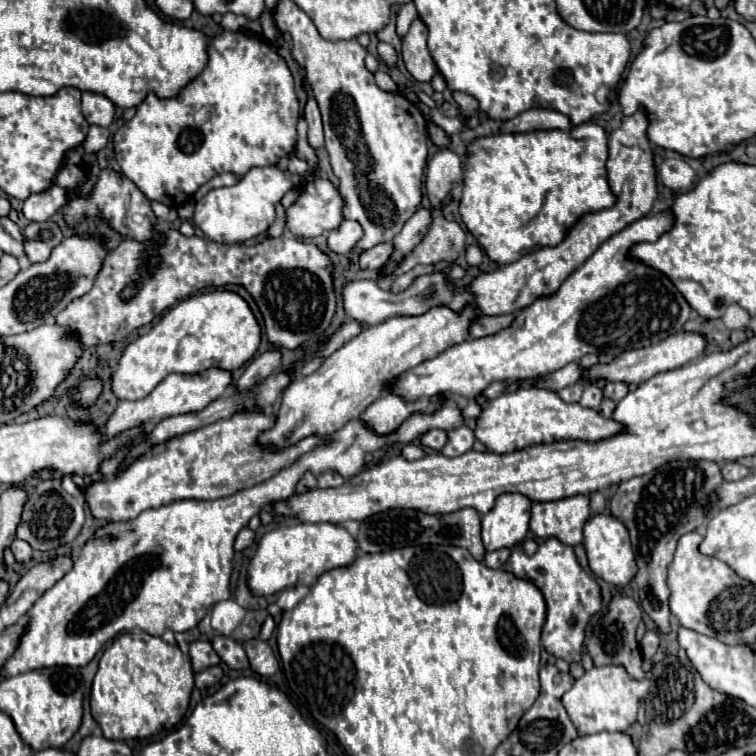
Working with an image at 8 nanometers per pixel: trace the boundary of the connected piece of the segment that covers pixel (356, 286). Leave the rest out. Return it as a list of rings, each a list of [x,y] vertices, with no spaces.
[[[432,272],[426,276],[420,276],[414,280],[414,284],[400,292],[400,294],[392,294],[382,290],[374,280],[356,280],[356,282],[346,282],[344,290],[342,290],[342,306],[344,312],[358,320],[358,322],[366,322],[370,326],[374,324],[382,324],[388,318],[398,318],[398,316],[422,316],[426,314],[430,308],[434,306],[446,306],[454,312],[462,312],[466,306],[474,304],[474,296],[468,292],[456,292],[450,288],[448,280],[444,278],[444,274],[440,272]]]

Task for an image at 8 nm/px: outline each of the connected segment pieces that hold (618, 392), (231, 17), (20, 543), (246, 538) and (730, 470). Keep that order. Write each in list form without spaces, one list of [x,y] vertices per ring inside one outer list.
[[[608,382],[604,386],[604,398],[614,400],[614,402],[620,402],[628,394],[628,390],[630,388],[626,384],[622,384],[622,382]]]
[[[226,14],[220,24],[226,30],[242,30],[244,24],[246,24],[246,18],[244,16],[236,16],[236,14]]]
[[[14,540],[10,548],[12,548],[12,554],[14,554],[16,562],[28,564],[28,562],[32,560],[32,548],[30,548],[28,542],[24,542],[24,540]]]
[[[242,528],[242,532],[238,534],[236,538],[236,544],[234,544],[234,550],[244,550],[246,546],[250,546],[254,542],[254,532],[250,528]]]
[[[726,462],[724,466],[722,466],[722,476],[724,476],[724,480],[726,482],[736,482],[736,480],[742,480],[742,478],[746,478],[748,476],[748,468],[746,466],[742,466],[742,464],[738,464],[738,462]]]

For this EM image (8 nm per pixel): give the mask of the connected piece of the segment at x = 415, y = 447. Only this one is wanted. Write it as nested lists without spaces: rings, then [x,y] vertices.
[[[406,444],[404,448],[402,448],[402,456],[406,458],[406,460],[418,460],[418,458],[422,458],[426,452],[424,452],[424,448],[420,446],[420,444]]]

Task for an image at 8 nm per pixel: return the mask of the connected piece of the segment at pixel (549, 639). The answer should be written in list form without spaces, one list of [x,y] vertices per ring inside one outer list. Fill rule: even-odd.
[[[548,538],[534,556],[526,556],[522,546],[514,546],[510,558],[504,562],[506,570],[512,570],[518,578],[530,580],[536,588],[542,590],[546,604],[548,604],[548,614],[546,614],[546,624],[542,630],[544,638],[544,648],[556,656],[564,658],[566,662],[580,662],[582,658],[582,646],[584,646],[584,636],[586,628],[590,624],[590,618],[600,612],[602,608],[602,594],[598,582],[586,574],[586,570],[578,564],[574,548],[562,544],[558,538]]]

